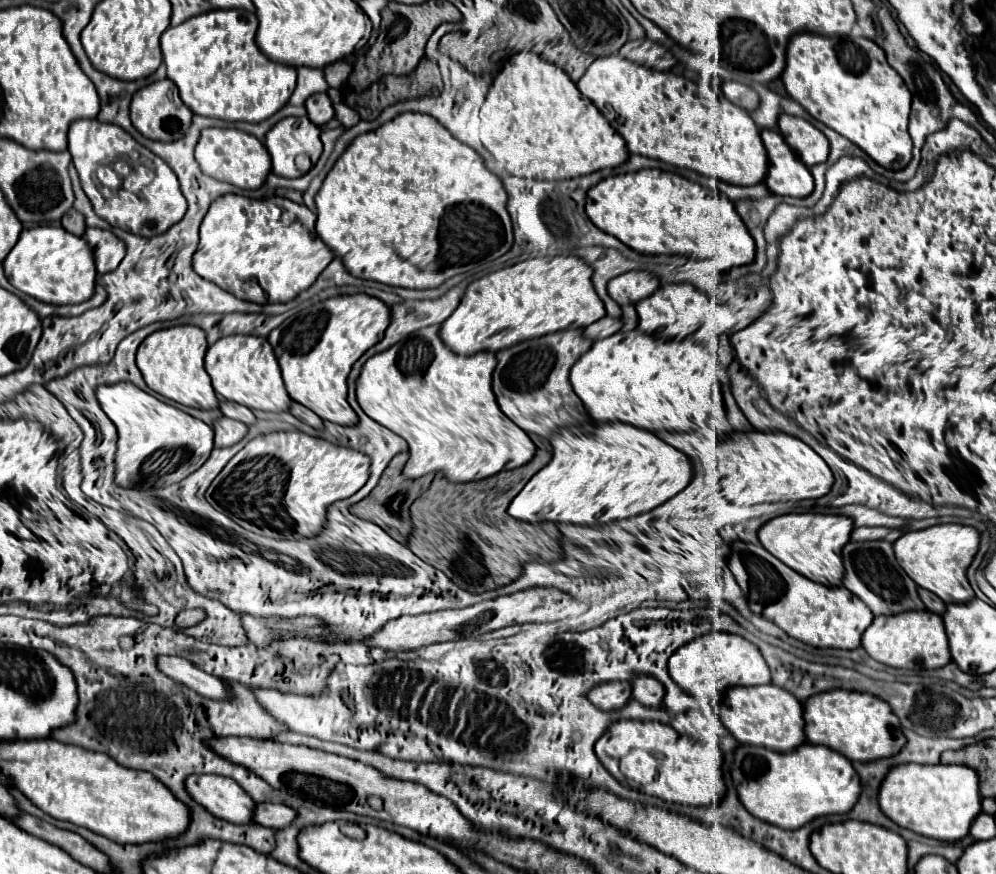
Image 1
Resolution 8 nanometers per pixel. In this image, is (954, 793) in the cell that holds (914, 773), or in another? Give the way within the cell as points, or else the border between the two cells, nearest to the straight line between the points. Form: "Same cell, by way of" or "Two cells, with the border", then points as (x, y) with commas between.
Same cell, by way of (929, 779)

